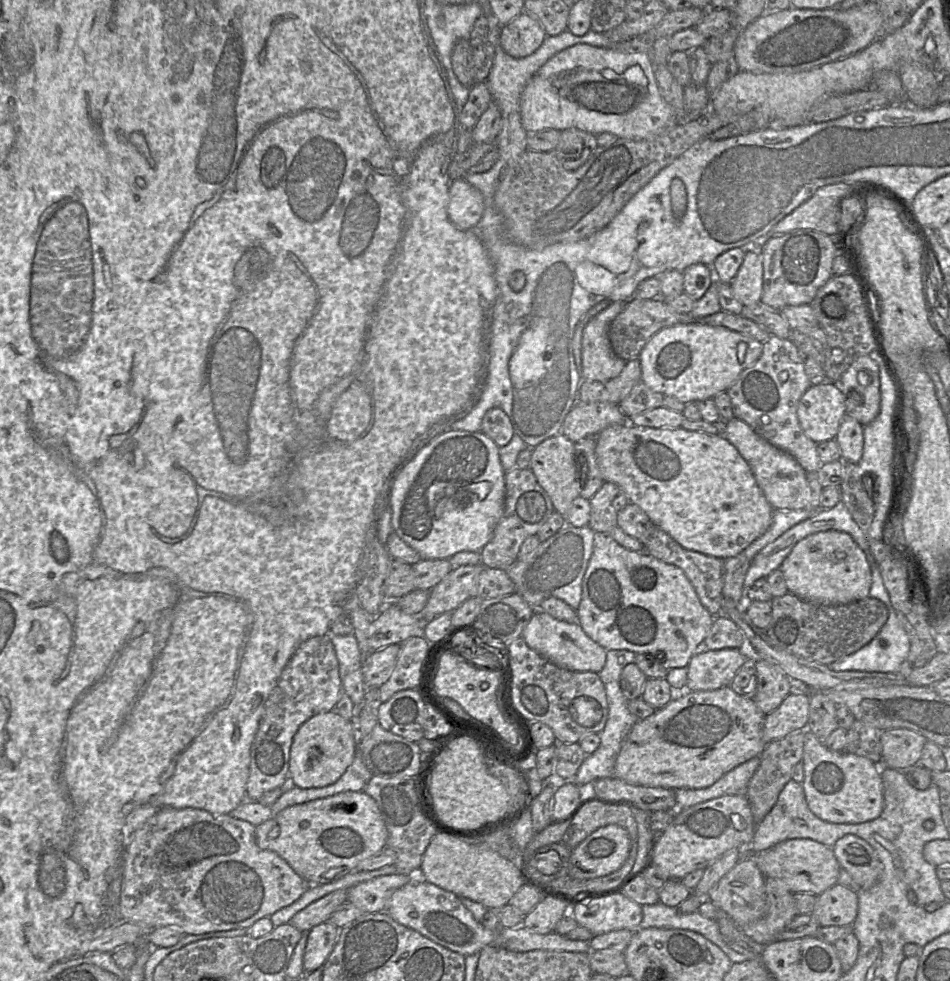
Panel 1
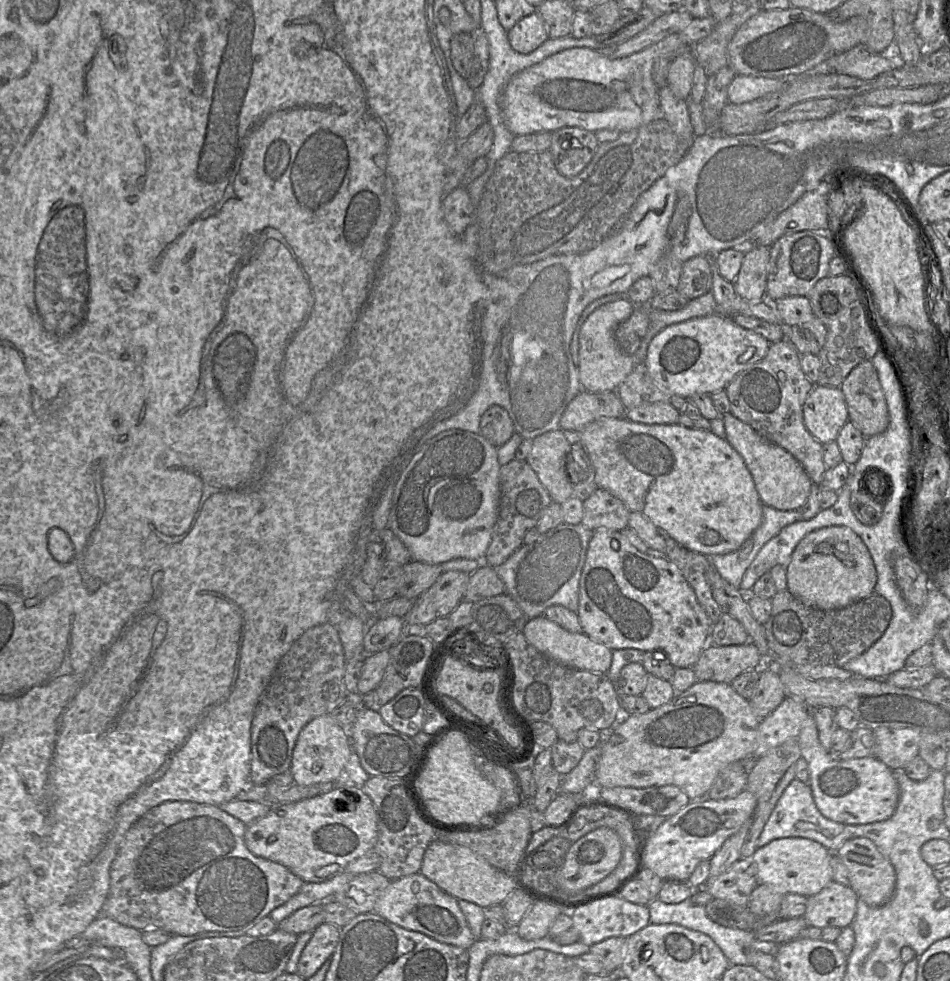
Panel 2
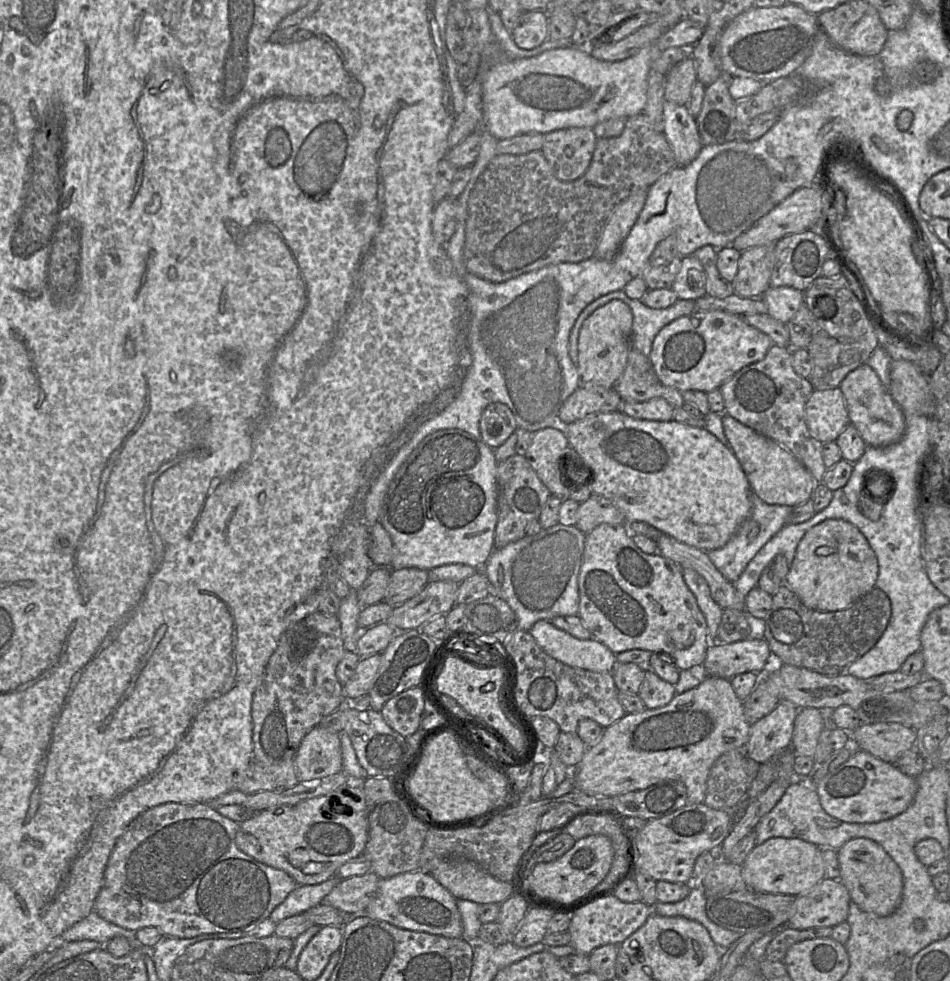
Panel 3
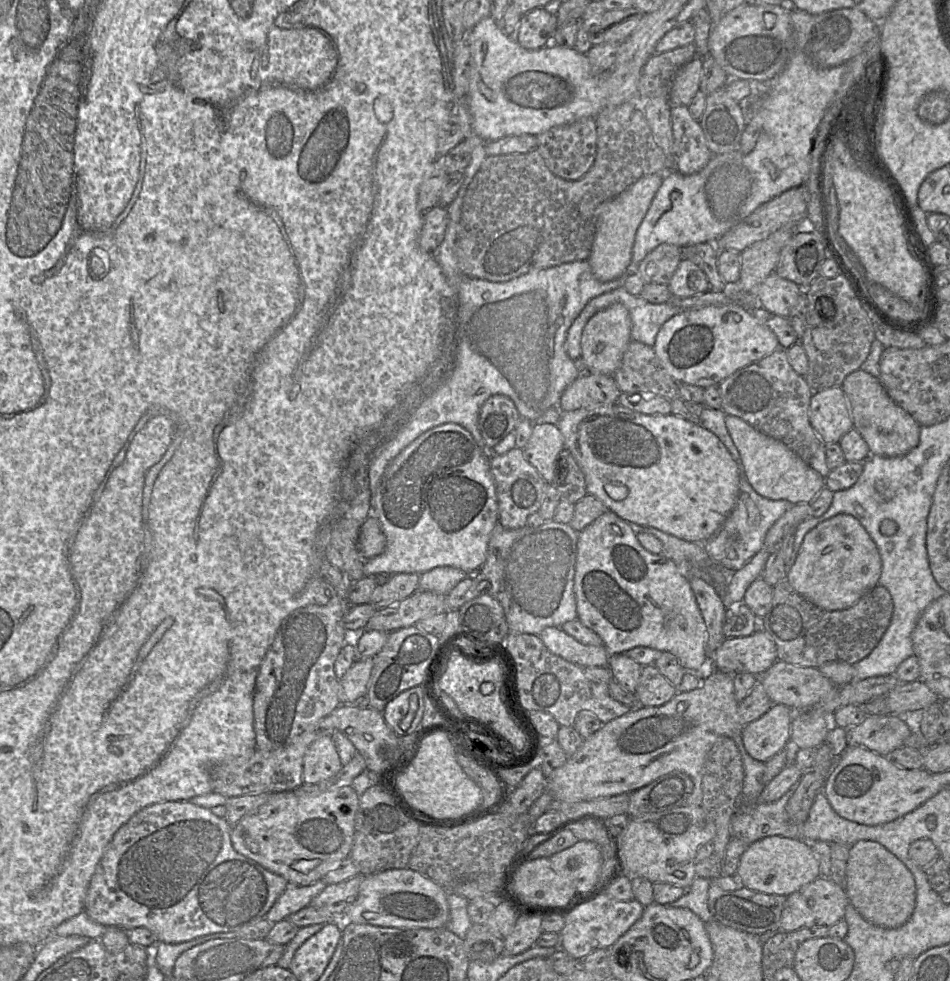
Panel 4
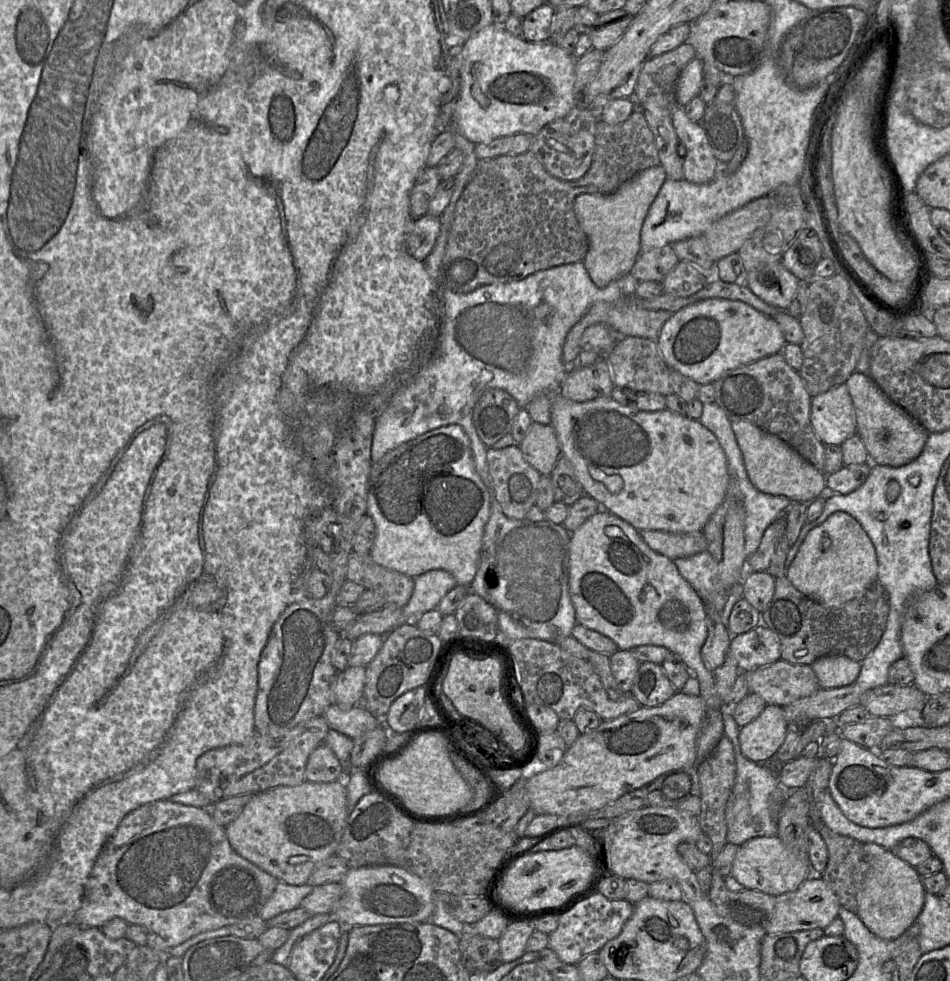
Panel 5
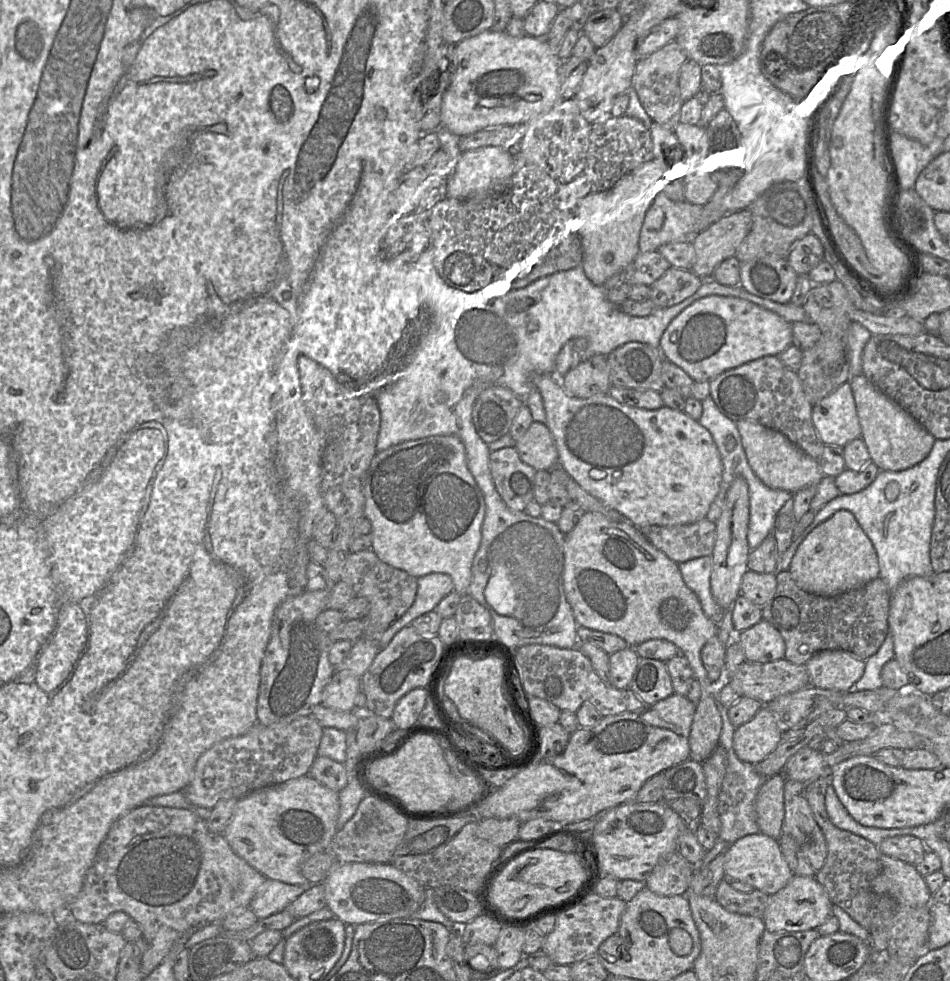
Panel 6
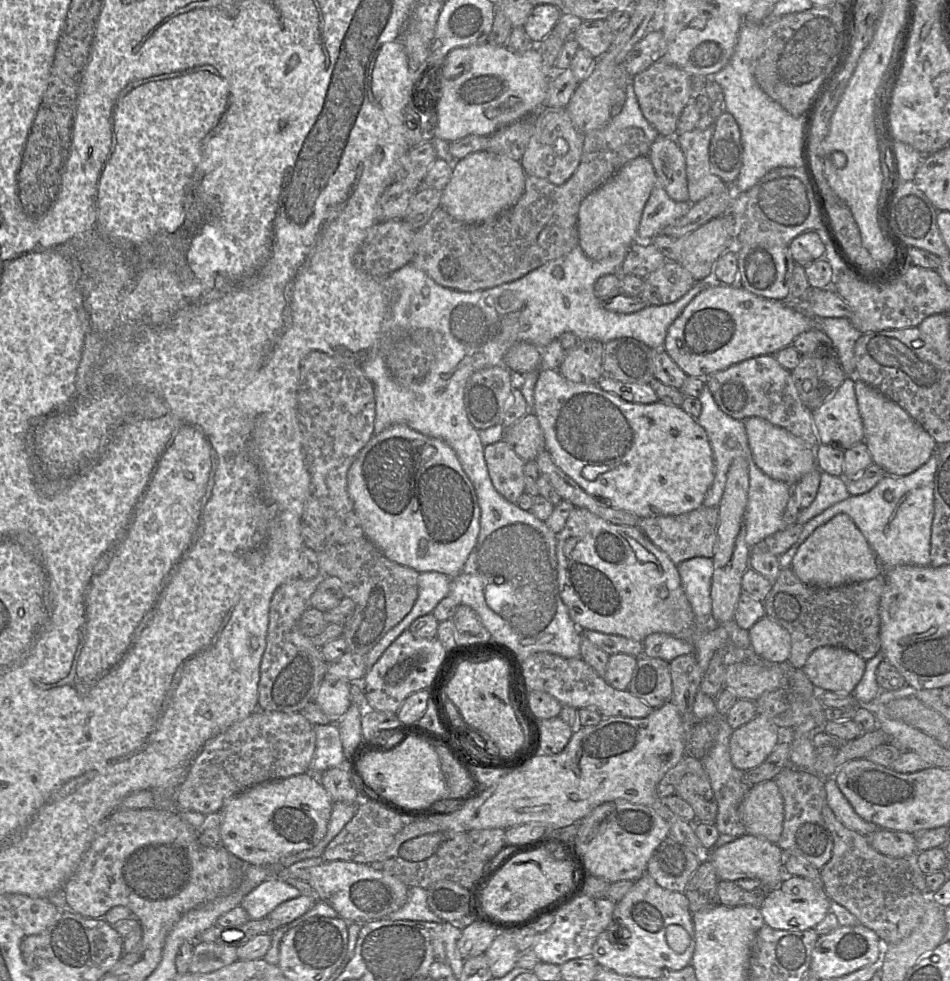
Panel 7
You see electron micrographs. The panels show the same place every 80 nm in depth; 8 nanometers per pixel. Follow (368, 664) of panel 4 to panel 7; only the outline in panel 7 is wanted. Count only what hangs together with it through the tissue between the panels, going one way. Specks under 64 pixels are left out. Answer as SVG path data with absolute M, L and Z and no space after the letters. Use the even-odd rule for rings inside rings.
M326 676L321 682L315 700L332 723L338 723L351 706L350 683L336 676Z

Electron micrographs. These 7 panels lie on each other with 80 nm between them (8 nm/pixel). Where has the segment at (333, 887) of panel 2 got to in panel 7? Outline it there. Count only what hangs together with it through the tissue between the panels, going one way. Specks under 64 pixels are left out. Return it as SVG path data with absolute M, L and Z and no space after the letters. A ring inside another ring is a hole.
M280 878L264 880L251 890L239 904L250 920L265 918L281 903L302 895L294 886Z

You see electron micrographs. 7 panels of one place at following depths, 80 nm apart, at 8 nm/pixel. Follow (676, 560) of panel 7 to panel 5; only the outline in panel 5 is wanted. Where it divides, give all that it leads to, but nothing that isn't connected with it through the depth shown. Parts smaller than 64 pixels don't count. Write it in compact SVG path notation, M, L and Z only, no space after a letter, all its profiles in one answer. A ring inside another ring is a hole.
M656 530L639 531L644 542L655 552L671 560L707 551L708 542L703 531L686 534Z

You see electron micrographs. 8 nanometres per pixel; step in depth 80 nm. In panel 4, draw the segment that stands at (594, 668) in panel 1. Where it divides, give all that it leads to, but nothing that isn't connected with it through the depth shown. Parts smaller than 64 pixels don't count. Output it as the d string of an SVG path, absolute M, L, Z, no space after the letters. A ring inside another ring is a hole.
M547 627L539 637L550 652L568 662L585 667L608 666L610 654L604 645L585 645L559 627Z

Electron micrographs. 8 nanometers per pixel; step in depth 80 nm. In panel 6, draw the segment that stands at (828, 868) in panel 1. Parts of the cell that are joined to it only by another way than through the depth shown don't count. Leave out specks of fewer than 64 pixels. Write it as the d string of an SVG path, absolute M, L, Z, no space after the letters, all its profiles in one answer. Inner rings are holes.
M762 833L747 835L729 845L725 853L724 872L729 880L751 885L768 896L784 888L793 877L779 842Z

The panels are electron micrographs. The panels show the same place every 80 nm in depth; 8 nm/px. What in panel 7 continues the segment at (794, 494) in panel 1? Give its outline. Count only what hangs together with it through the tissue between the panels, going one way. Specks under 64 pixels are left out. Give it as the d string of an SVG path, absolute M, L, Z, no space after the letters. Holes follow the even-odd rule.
M752 416L744 421L748 444L755 464L767 476L793 485L807 473L817 467L815 449L812 449L801 438L785 428L776 426L764 418Z

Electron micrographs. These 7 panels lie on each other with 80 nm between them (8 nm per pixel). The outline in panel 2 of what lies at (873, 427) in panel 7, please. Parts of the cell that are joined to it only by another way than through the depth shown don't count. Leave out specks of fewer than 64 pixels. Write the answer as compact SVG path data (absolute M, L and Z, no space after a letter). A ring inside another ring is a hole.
M871 360L855 366L842 382L849 420L865 438L882 433L889 425L887 402Z

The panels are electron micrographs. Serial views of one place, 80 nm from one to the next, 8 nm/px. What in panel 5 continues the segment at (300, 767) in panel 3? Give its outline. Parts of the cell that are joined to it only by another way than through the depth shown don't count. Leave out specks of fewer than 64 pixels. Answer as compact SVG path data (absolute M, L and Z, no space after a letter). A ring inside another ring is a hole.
M321 743L309 755L304 779L310 782L333 782L344 777L344 766L334 752Z

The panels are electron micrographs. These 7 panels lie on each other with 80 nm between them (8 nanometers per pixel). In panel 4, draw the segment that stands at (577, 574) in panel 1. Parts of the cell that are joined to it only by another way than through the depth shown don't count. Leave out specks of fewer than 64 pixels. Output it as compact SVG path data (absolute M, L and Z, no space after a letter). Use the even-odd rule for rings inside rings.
M554 520L544 521L538 527L525 525L520 529L506 529L499 522L491 532L487 558L478 573L485 580L485 592L497 599L504 609L510 633L539 636L547 627L559 627L577 619L574 575L577 557L578 533L569 524Z

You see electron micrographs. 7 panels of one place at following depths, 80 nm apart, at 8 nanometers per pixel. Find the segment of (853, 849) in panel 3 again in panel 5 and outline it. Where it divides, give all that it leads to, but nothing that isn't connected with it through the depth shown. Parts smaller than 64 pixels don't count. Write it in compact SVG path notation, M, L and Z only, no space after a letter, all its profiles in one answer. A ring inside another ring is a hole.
M875 843L863 845L863 859L867 864L867 870L862 880L856 883L857 915L869 931L878 938L895 940L913 925L923 908L926 890L922 877L916 868L894 855L891 850Z

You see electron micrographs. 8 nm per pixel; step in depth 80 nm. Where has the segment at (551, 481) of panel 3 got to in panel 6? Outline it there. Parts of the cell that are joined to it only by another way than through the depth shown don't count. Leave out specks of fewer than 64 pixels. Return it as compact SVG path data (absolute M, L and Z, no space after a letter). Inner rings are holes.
M533 421L525 434L515 442L520 459L536 471L550 471L558 465L558 451L550 430Z

